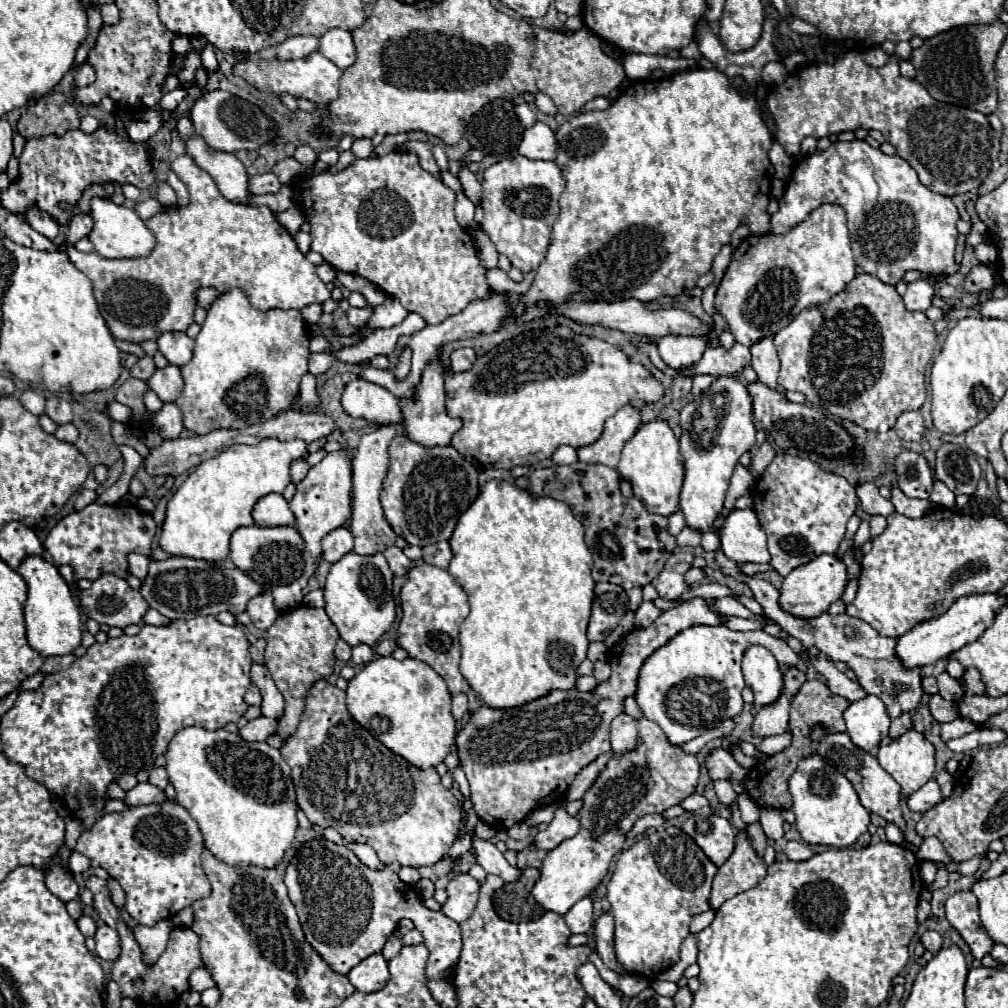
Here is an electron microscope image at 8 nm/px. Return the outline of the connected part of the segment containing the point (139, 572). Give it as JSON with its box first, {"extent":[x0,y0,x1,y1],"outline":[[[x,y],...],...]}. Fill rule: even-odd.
{"extent":[127,554,149,580],"outline":[[[129,554],[129,556],[127,556],[127,560],[129,560],[129,572],[131,572],[133,576],[137,576],[139,580],[147,578],[147,566],[149,566],[149,558],[139,556],[139,554]]]}

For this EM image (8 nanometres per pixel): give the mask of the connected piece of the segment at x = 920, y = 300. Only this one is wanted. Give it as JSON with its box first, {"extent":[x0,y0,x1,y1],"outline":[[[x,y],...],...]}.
{"extent":[903,280,935,310],"outline":[[[919,280],[919,282],[911,282],[907,286],[907,292],[903,296],[903,302],[905,302],[905,308],[907,310],[927,310],[931,306],[931,298],[933,298],[935,290],[929,282],[925,280]]]}

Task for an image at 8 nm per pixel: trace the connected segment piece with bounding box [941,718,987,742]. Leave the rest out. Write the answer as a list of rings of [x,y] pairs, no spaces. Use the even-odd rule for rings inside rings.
[[[957,718],[953,722],[941,724],[941,738],[943,738],[943,742],[947,742],[951,738],[959,738],[959,736],[983,729],[987,729],[987,727],[982,724],[975,724],[971,720],[959,720]]]

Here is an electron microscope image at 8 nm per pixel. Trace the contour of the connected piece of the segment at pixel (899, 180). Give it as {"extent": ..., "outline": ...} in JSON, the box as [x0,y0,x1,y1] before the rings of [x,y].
{"extent":[771,140,961,286],"outline":[[[865,140],[853,142],[833,142],[827,150],[817,150],[815,154],[807,156],[797,168],[793,170],[787,190],[779,200],[779,210],[771,216],[771,232],[785,234],[803,222],[811,210],[817,206],[831,202],[845,210],[847,226],[851,234],[851,248],[855,254],[857,266],[861,266],[867,274],[877,276],[881,282],[895,286],[907,270],[921,270],[921,272],[941,272],[951,276],[959,272],[959,264],[955,262],[955,244],[957,244],[957,226],[955,222],[961,218],[957,206],[951,198],[943,194],[931,192],[923,186],[909,166],[907,160],[899,156],[887,156],[877,148],[871,148]]]}

